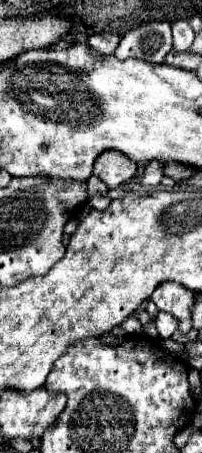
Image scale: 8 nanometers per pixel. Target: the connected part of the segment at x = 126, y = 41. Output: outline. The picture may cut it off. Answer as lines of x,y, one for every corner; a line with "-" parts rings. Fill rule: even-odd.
151,21
131,29
123,35
115,49
117,59
143,59
149,63
163,63
171,51
171,25
167,21

